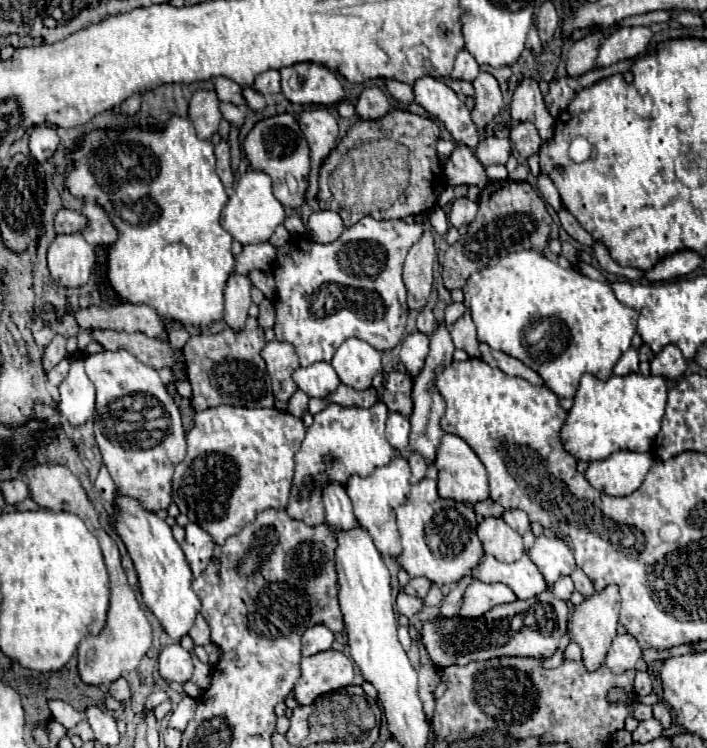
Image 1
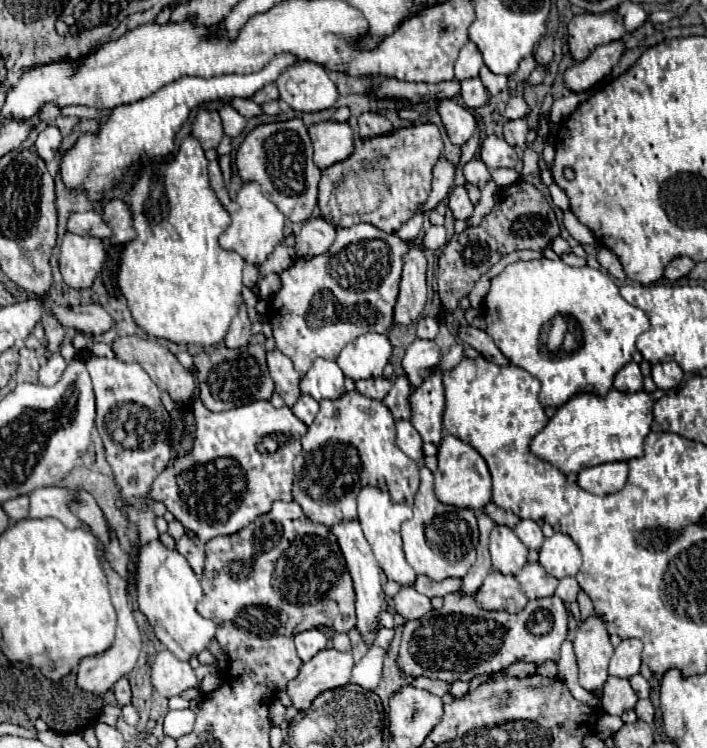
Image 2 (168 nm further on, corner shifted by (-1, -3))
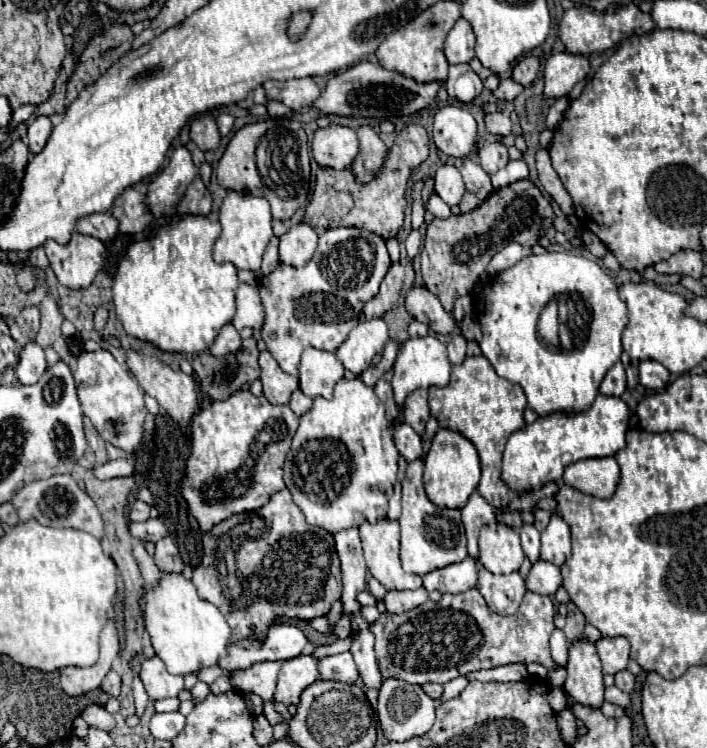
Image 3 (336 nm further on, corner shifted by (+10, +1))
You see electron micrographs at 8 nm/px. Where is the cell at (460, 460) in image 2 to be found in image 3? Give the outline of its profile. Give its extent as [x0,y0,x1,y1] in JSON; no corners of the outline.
[424,428,480,508]

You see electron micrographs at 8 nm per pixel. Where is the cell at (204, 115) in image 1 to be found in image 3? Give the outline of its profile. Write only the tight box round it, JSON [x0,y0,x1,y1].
[190,114,220,150]

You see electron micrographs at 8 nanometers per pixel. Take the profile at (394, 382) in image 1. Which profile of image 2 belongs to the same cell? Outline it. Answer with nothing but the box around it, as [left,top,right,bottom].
[383,376,411,420]

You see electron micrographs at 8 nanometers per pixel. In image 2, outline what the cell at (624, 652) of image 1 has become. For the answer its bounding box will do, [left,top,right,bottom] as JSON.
[609,638,643,678]

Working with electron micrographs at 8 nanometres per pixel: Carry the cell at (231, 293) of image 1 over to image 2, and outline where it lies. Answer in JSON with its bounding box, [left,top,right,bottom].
[225,304,251,348]

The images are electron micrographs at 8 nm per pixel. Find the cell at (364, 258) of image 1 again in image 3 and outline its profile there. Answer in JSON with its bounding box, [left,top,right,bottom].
[260,226,392,374]

